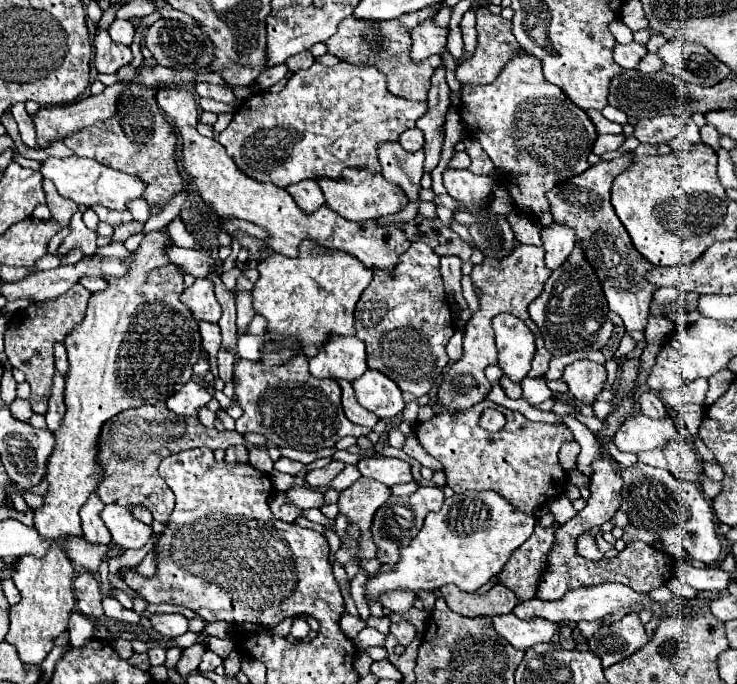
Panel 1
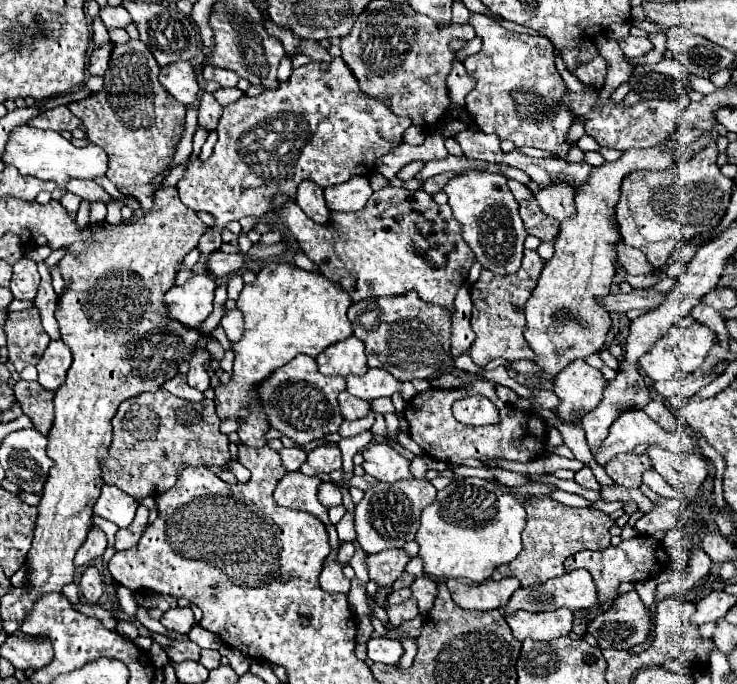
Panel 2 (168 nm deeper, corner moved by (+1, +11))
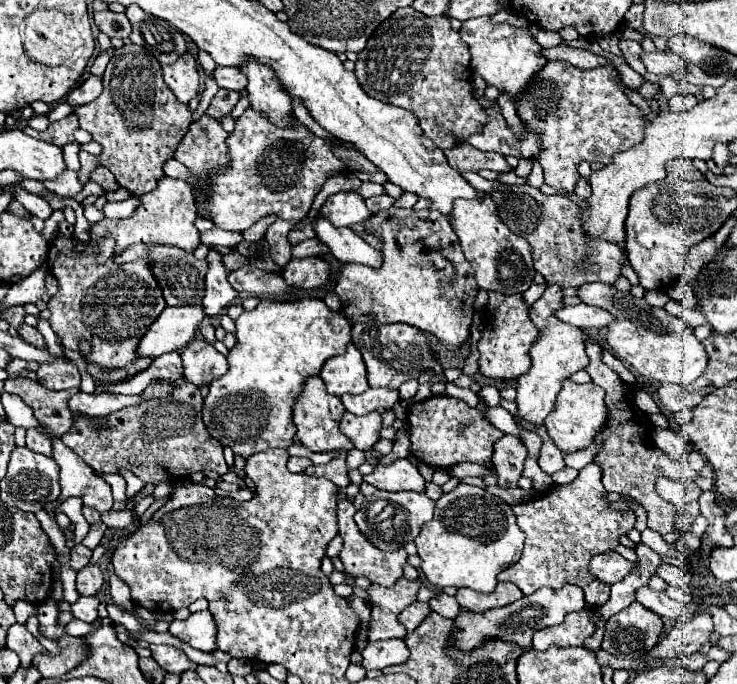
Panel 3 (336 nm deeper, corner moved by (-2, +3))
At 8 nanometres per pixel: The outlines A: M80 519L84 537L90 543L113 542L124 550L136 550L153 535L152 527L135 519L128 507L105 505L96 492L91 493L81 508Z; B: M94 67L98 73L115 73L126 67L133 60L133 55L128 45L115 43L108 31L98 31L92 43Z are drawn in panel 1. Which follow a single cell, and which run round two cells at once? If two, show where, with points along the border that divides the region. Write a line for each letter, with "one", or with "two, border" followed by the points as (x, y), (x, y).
A: two, border (105, 505), (99, 514), (112, 541)
B: one

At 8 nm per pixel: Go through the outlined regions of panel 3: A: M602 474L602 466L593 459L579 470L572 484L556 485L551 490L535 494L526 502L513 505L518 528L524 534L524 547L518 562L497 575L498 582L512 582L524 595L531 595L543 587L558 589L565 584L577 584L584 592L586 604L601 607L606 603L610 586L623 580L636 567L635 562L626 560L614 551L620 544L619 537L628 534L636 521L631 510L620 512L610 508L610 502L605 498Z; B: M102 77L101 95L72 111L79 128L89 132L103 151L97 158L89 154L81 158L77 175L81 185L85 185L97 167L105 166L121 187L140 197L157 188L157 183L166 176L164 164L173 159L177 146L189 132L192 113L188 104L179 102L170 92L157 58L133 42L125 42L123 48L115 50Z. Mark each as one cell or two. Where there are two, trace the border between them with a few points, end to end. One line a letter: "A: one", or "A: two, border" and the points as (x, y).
A: two, border (613, 551), (597, 553), (587, 565), (588, 571), (609, 587)
B: one

